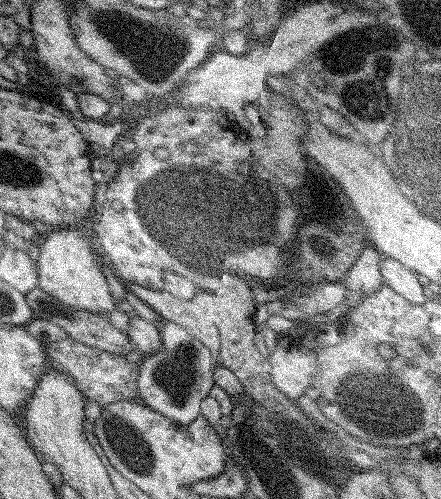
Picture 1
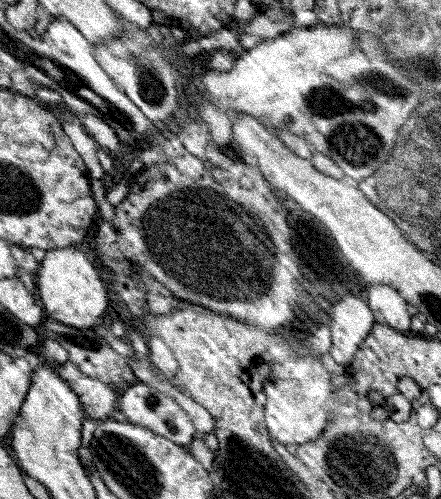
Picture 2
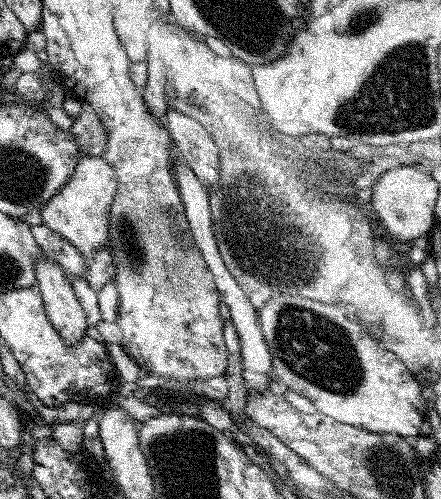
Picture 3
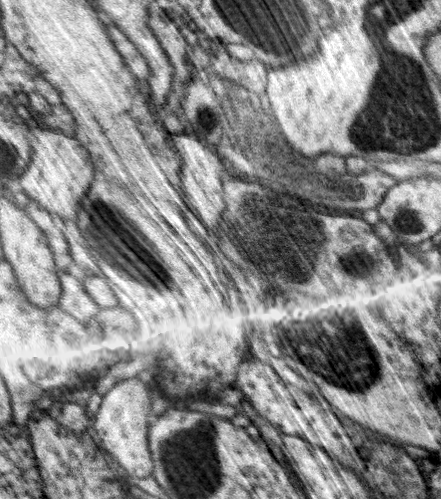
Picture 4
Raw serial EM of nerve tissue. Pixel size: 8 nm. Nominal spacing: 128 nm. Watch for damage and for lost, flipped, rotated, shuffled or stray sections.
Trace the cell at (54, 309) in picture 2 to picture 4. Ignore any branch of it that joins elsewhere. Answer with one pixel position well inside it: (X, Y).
(60, 168)

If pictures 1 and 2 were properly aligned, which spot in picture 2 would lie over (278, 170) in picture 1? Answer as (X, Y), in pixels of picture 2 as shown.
(262, 211)

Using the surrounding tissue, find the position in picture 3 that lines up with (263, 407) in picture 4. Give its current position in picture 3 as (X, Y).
(254, 419)

